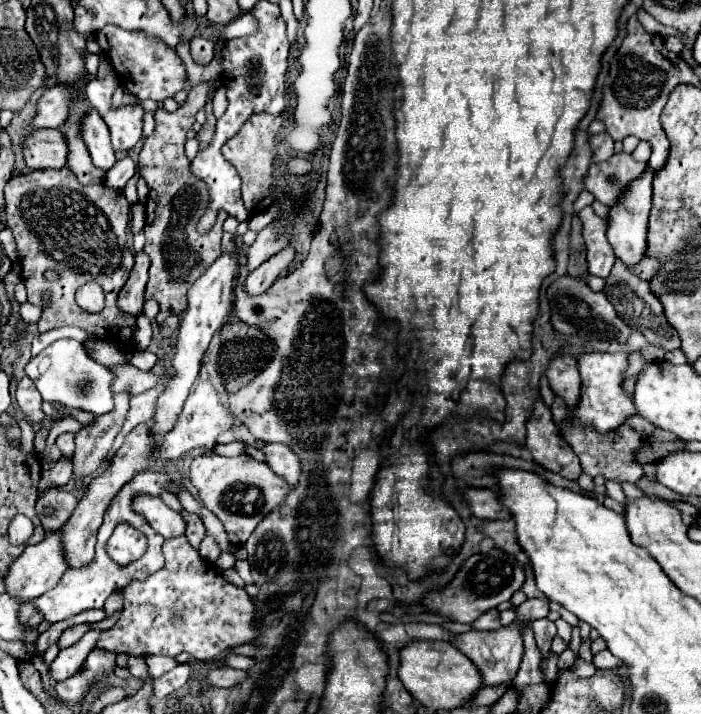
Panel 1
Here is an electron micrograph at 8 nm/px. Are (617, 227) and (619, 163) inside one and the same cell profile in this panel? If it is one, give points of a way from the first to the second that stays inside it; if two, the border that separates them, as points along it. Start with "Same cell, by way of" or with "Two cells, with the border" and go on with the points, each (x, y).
Two cells, with the border (610, 209), (620, 201), (621, 195), (625, 193), (625, 189), (628, 189), (629, 183), (634, 181), (649, 167)

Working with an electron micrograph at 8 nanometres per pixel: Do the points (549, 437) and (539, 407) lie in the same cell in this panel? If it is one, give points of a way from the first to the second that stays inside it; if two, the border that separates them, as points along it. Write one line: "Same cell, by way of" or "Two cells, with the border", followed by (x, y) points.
Same cell, by way of (546, 415)

